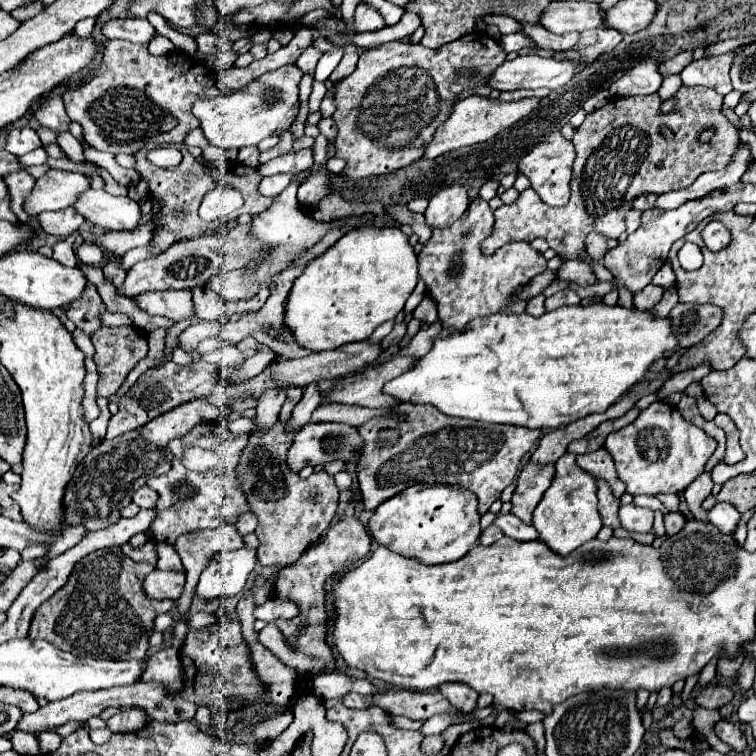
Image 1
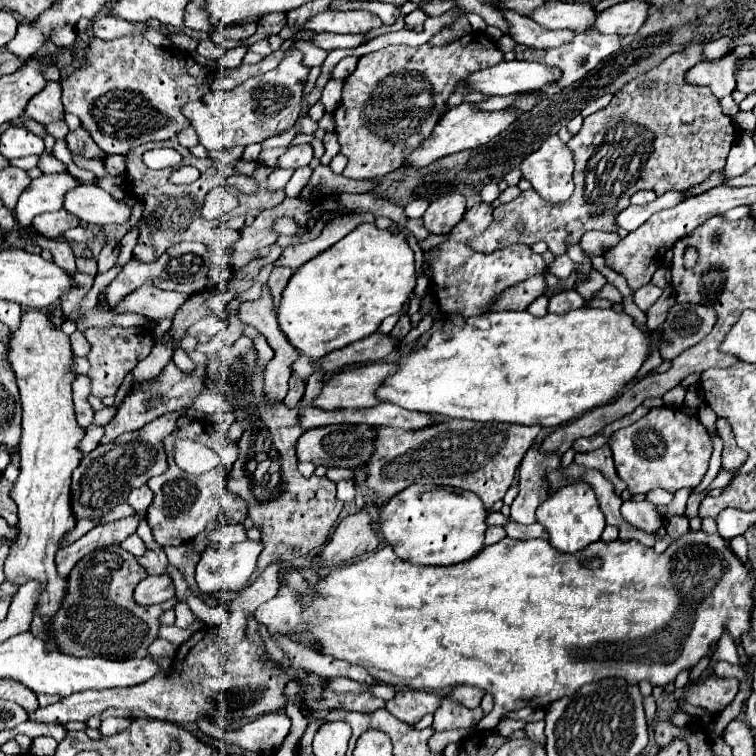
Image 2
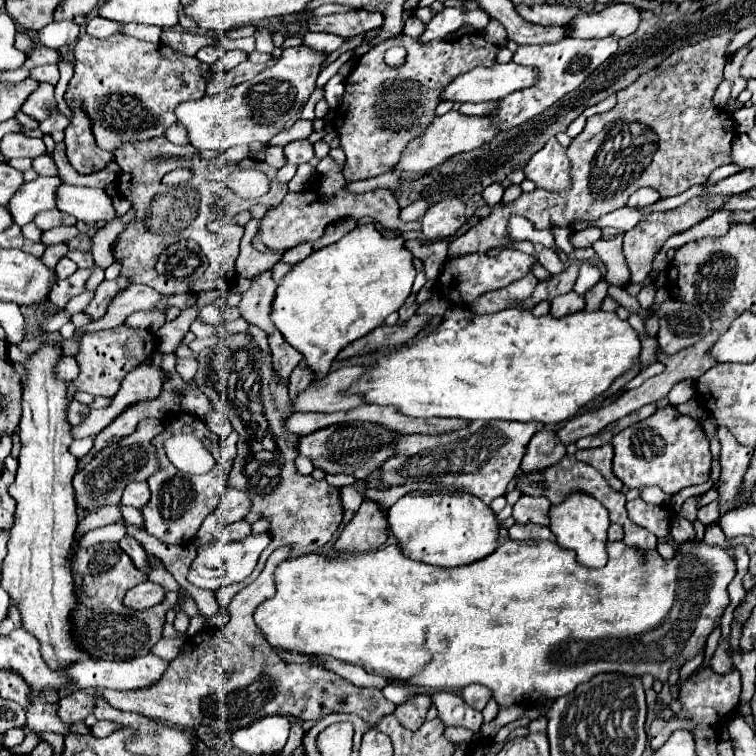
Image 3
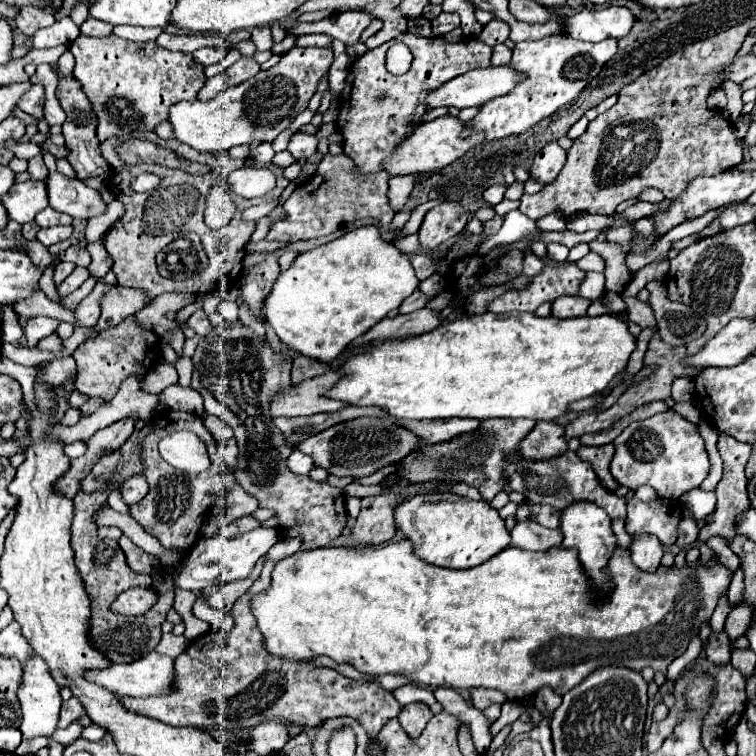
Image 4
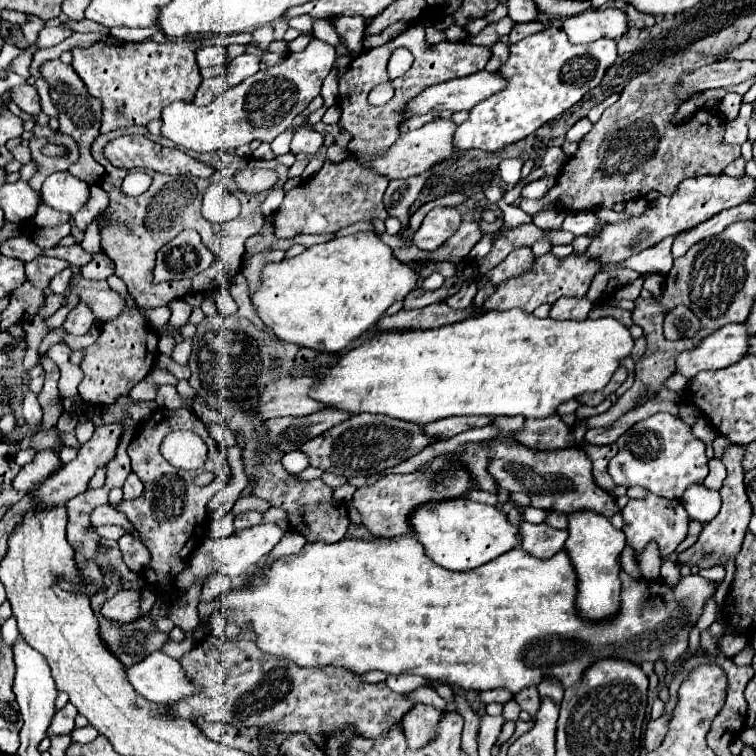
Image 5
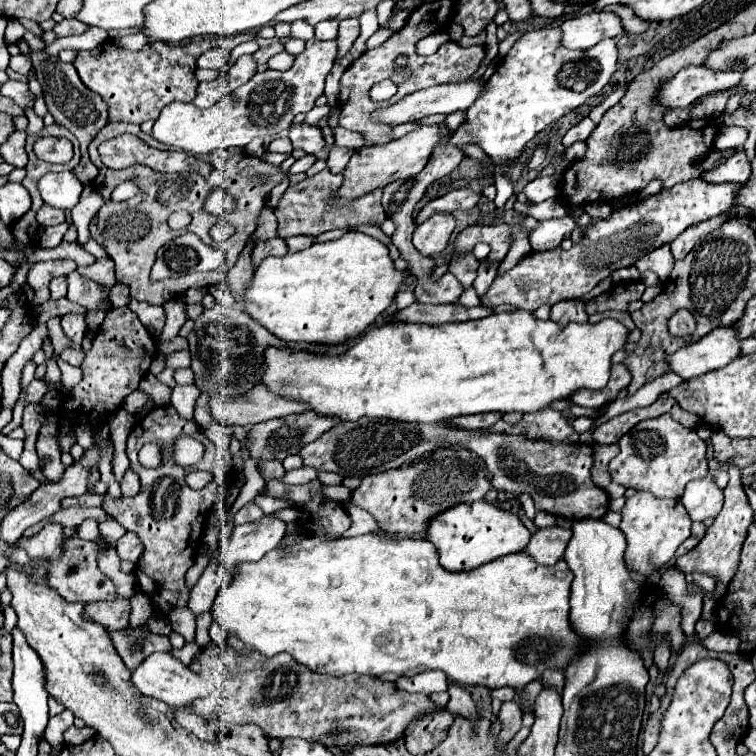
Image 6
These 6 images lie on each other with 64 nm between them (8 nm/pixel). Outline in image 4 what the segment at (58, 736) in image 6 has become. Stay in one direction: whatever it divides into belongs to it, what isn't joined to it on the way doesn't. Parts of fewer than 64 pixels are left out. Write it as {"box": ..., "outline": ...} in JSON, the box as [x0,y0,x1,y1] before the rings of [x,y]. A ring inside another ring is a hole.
{"box":[58,696,86,728],"outline":[[[72,696],[68,702],[62,702],[62,712],[60,712],[60,722],[58,722],[58,728],[66,728],[70,722],[78,720],[80,716],[84,716],[86,710],[82,706],[82,702]]]}

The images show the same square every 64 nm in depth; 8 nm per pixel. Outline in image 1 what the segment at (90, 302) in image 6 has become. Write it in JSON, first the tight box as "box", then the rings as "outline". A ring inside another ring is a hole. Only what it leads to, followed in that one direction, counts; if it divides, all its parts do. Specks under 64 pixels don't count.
{"box":[138,290,206,324],"outline":[[[168,290],[168,292],[148,292],[138,296],[138,306],[148,314],[164,316],[170,320],[192,320],[192,324],[206,322],[196,316],[192,292],[188,290]]]}

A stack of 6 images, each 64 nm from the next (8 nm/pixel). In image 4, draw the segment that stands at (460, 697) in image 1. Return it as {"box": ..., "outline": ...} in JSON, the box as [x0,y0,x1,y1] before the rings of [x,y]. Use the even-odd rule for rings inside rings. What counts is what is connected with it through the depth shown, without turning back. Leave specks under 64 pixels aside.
{"box":[470,688,504,710],"outline":[[[470,688],[470,700],[472,704],[478,708],[478,710],[484,710],[488,708],[490,704],[498,702],[502,704],[504,702],[504,694],[502,692],[496,692],[496,690],[488,690],[488,688]]]}

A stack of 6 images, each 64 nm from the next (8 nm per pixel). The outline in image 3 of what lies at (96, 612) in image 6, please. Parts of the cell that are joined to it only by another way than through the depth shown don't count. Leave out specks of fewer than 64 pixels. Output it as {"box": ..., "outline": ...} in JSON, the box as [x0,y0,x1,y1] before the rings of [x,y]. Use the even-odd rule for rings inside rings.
{"box":[126,580,166,610],"outline":[[[146,580],[126,594],[126,604],[134,610],[146,610],[150,606],[160,604],[164,598],[166,598],[166,590],[160,584]]]}

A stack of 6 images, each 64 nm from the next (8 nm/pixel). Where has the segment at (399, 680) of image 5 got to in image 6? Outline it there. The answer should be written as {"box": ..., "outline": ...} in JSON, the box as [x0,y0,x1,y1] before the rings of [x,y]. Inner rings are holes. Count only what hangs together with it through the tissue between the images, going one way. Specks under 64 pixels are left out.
{"box":[394,672,448,695],"outline":[[[424,672],[414,677],[398,678],[394,680],[396,688],[409,693],[423,693],[430,695],[434,692],[446,692],[448,690],[448,682],[446,676],[440,672]]]}

